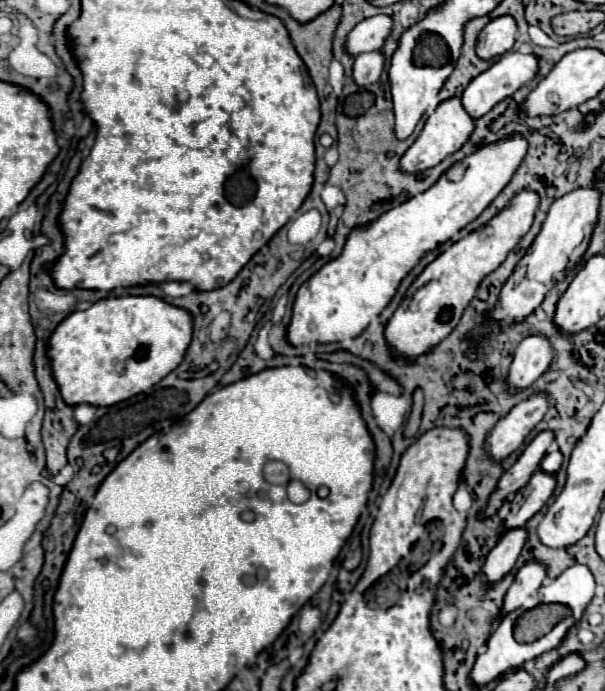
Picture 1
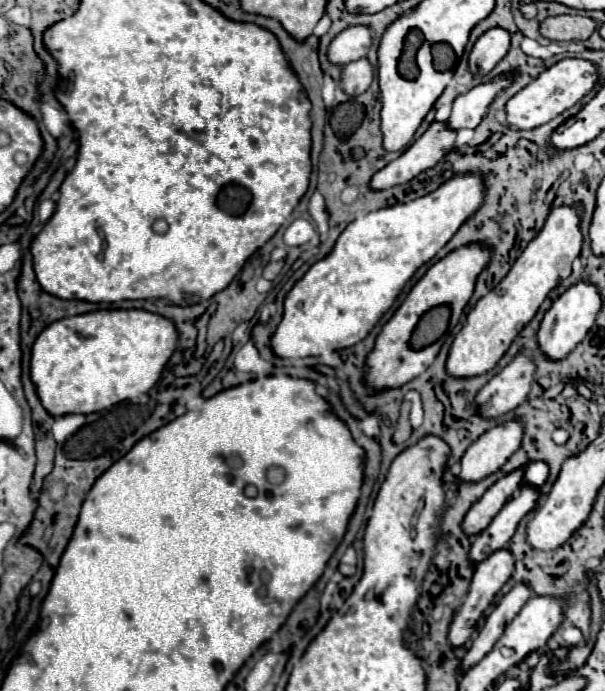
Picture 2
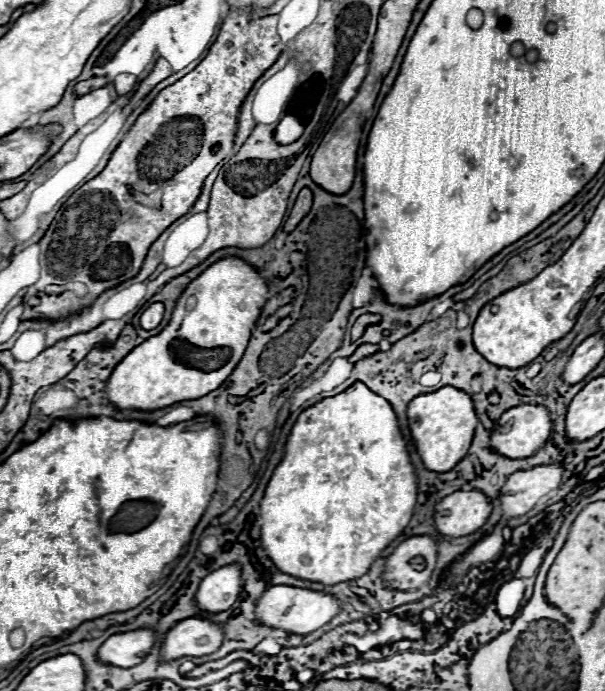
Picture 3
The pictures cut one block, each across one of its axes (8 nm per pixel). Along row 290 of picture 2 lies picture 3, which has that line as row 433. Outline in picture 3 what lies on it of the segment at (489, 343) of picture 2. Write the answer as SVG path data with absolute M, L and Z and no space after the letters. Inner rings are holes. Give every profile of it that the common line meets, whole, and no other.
M522 404L506 410L492 428L488 448L504 458L528 458L544 446L552 432L552 422L544 406Z

